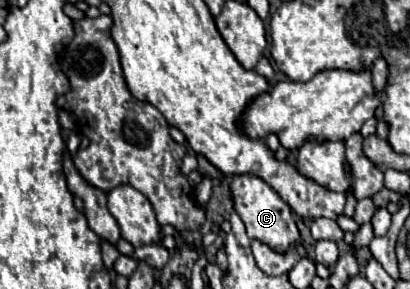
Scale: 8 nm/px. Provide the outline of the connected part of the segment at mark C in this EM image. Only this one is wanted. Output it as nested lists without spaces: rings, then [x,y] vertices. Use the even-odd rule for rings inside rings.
[[[248,173],[234,175],[230,179],[230,197],[234,203],[234,211],[240,215],[242,223],[246,225],[250,239],[258,239],[276,251],[288,251],[288,249],[296,247],[300,233],[298,233],[296,221],[292,217],[290,205],[284,203],[280,199],[280,195],[268,183],[264,183],[256,175],[248,175]]]

